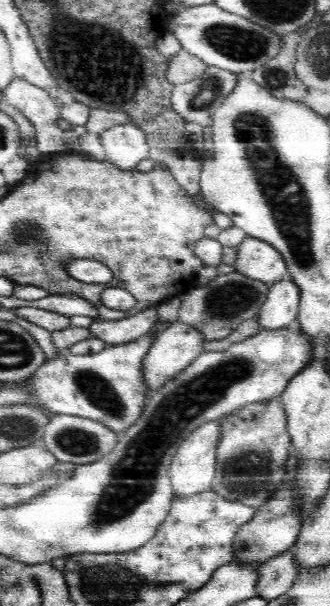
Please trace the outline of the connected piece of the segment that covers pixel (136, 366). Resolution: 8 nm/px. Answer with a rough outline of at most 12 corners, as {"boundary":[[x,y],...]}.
{"boundary":[[158,334],[96,354],[61,351],[27,379],[52,415],[116,434],[148,398],[143,358]]}

